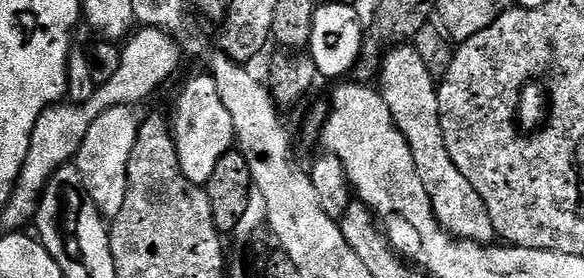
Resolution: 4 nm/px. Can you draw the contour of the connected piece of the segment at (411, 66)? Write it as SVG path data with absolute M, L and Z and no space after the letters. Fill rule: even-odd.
M409 43L391 47L383 55L382 67L376 77L384 102L392 110L392 118L412 150L412 162L416 162L416 174L424 182L424 190L432 202L432 210L445 232L460 240L471 240L477 244L489 245L495 239L496 229L488 214L488 206L472 187L472 182L460 174L448 146L444 146L444 130L440 126L440 102L438 84L431 65L418 53L417 47Z

